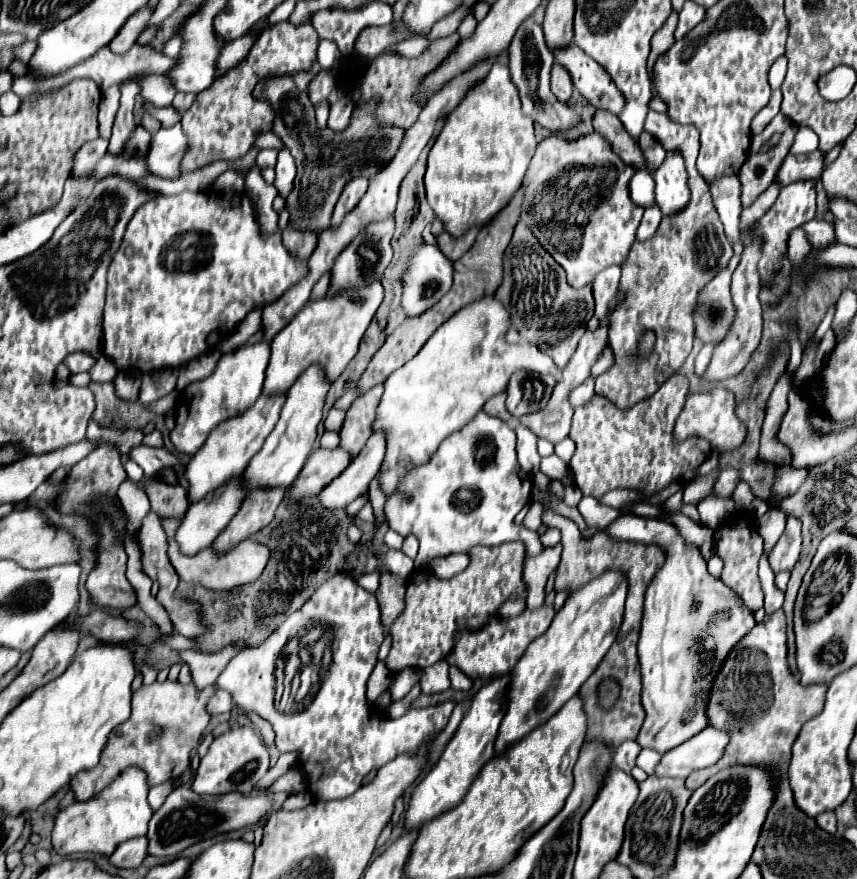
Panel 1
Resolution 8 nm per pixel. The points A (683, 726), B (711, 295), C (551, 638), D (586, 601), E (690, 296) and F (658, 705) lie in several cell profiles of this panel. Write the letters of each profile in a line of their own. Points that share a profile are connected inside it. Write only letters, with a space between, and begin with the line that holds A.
A F
B
C D
E

